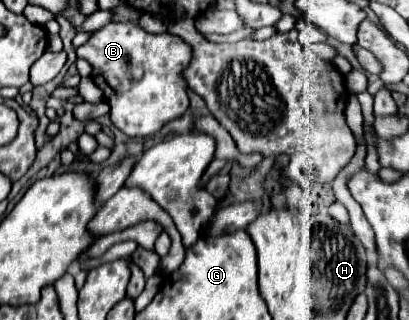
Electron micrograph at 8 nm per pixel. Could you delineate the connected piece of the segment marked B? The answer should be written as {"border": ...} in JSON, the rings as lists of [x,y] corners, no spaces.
{"border":[[[137,21],[115,23],[95,31],[81,47],[79,57],[93,65],[91,79],[103,89],[105,101],[111,105],[111,121],[129,137],[149,137],[189,107],[183,71],[191,61],[191,49],[177,35],[147,33]]]}

